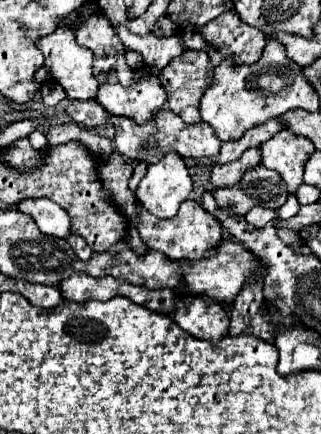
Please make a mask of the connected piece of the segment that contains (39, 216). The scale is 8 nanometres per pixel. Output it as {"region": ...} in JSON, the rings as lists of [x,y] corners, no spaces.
{"region":[[[23,200],[19,210],[29,214],[43,234],[57,238],[69,236],[69,216],[51,200]]]}

